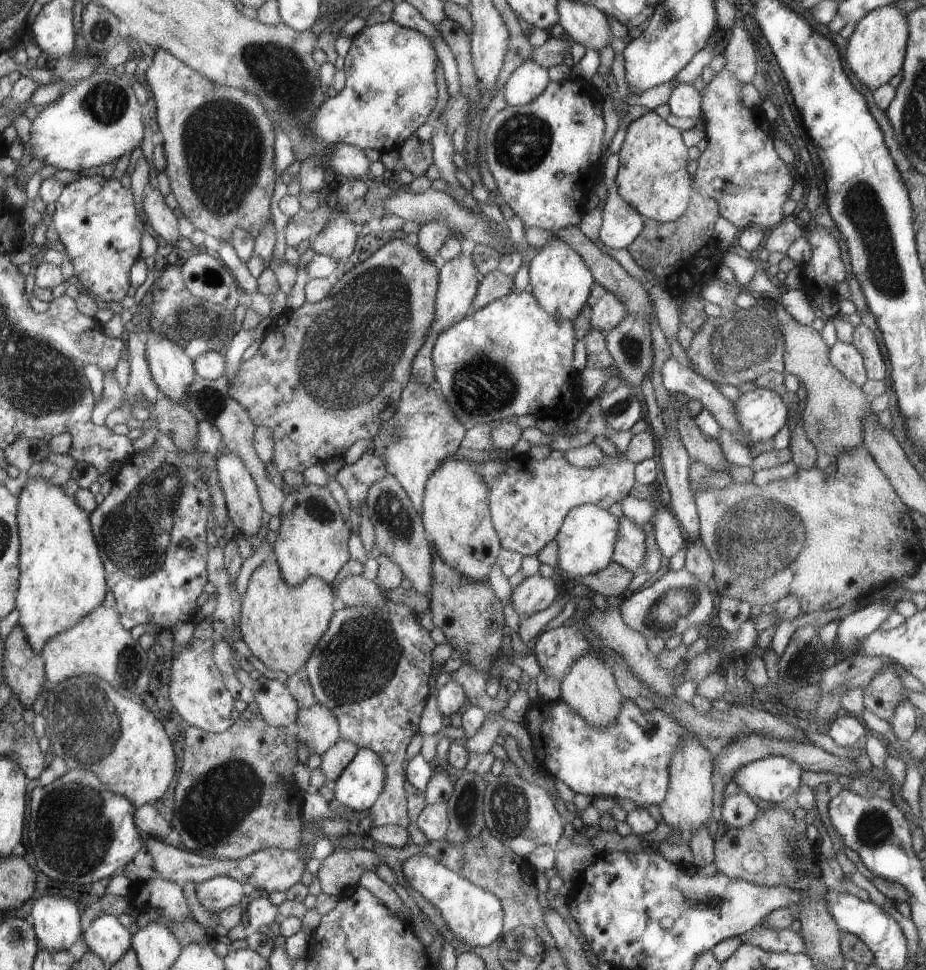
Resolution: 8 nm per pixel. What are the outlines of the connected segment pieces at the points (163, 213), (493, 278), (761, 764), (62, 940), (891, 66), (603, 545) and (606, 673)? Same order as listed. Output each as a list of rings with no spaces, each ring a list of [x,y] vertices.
[[[146,184],[142,196],[144,218],[148,220],[154,232],[168,244],[176,246],[180,242],[180,228],[174,211],[164,201],[164,196],[151,184]]]
[[[493,270],[484,277],[480,277],[480,284],[476,292],[472,307],[474,310],[480,310],[485,305],[509,295],[514,290],[514,280],[506,276],[500,270]]]
[[[767,756],[758,759],[738,772],[734,772],[732,782],[735,782],[740,793],[780,805],[792,799],[792,794],[798,790],[803,769],[796,762],[783,756]]]
[[[50,892],[50,895],[41,895],[30,910],[29,921],[36,924],[35,935],[40,936],[39,948],[47,948],[50,952],[69,950],[80,936],[80,910],[70,897],[62,897],[61,894],[55,895]]]
[[[886,5],[876,8],[857,22],[851,37],[843,42],[846,46],[846,66],[858,84],[874,92],[888,84],[902,70],[909,38],[910,25],[907,23],[907,14],[898,6]]]
[[[583,504],[571,509],[564,519],[555,541],[558,546],[558,572],[564,580],[580,580],[581,576],[603,571],[610,563],[615,552],[616,540],[619,536],[620,522],[608,509],[598,508],[595,504]]]
[[[582,656],[572,662],[568,668],[568,674],[562,678],[560,683],[560,699],[567,702],[584,720],[592,726],[608,726],[616,724],[622,708],[622,696],[618,682],[614,682],[615,672],[612,672],[600,658],[596,656]]]

